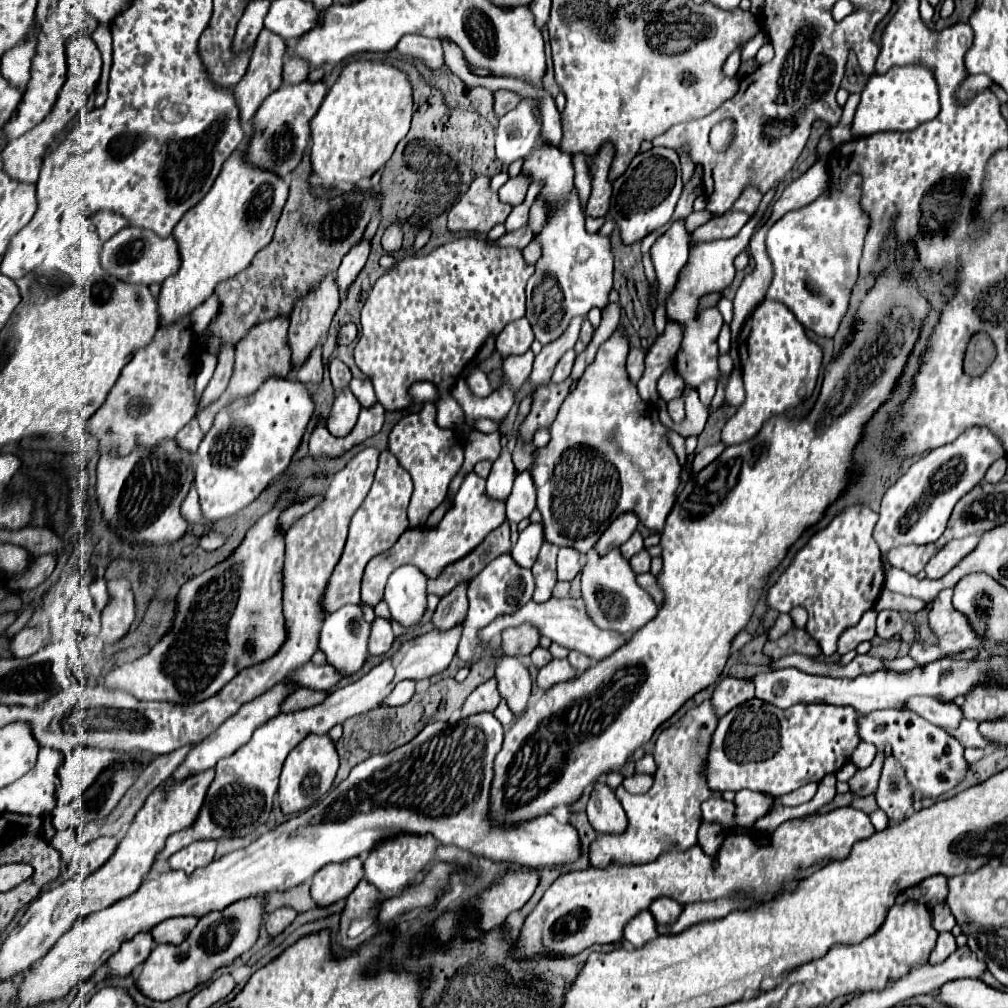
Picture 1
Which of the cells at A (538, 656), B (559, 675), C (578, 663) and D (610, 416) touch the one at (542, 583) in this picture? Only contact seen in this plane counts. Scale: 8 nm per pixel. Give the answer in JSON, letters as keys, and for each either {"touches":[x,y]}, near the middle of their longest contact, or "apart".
{"A":"apart","B":"apart","C":"apart","D":{"touches":[551,544]}}

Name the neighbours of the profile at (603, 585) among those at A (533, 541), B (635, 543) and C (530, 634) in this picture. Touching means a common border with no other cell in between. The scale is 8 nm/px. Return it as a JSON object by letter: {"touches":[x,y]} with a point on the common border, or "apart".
{"A":"apart","B":{"touches":[622,555]},"C":"apart"}

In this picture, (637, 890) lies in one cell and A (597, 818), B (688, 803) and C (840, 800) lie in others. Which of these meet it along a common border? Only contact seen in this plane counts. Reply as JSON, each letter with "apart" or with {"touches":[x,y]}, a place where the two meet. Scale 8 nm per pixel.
{"A":"apart","B":{"touches":[644,863]},"C":{"touches":[832,810]}}

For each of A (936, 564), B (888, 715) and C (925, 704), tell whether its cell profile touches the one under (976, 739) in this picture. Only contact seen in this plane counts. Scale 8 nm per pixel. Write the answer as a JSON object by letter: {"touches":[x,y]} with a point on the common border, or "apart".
{"A":"apart","B":{"touches":[954,737]},"C":{"touches":[954,727]}}

